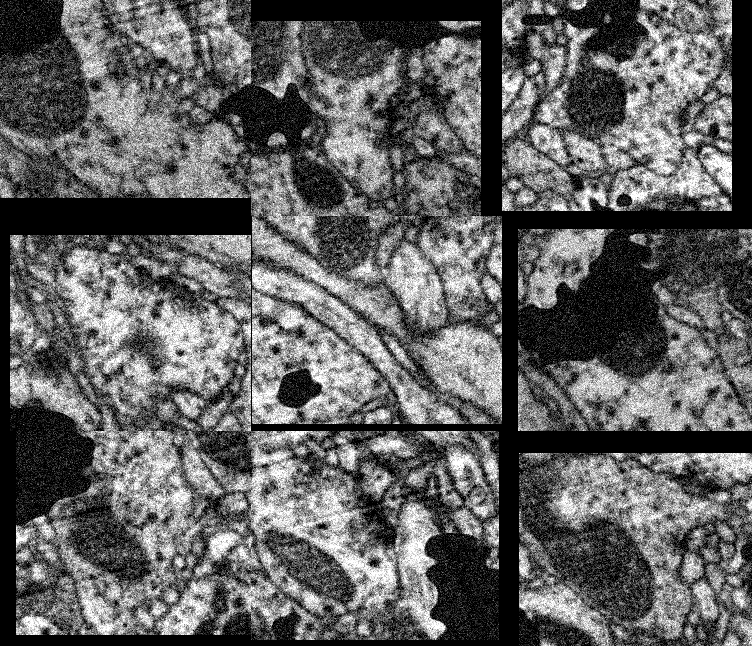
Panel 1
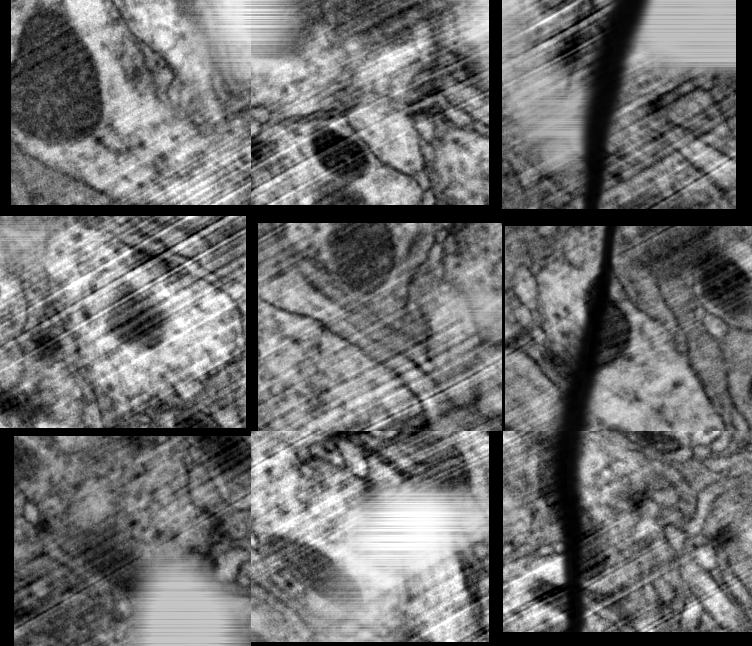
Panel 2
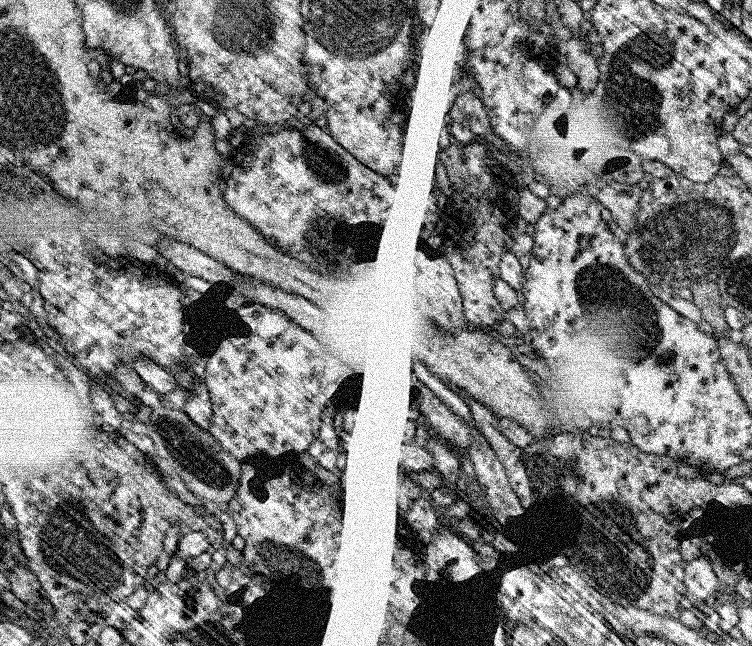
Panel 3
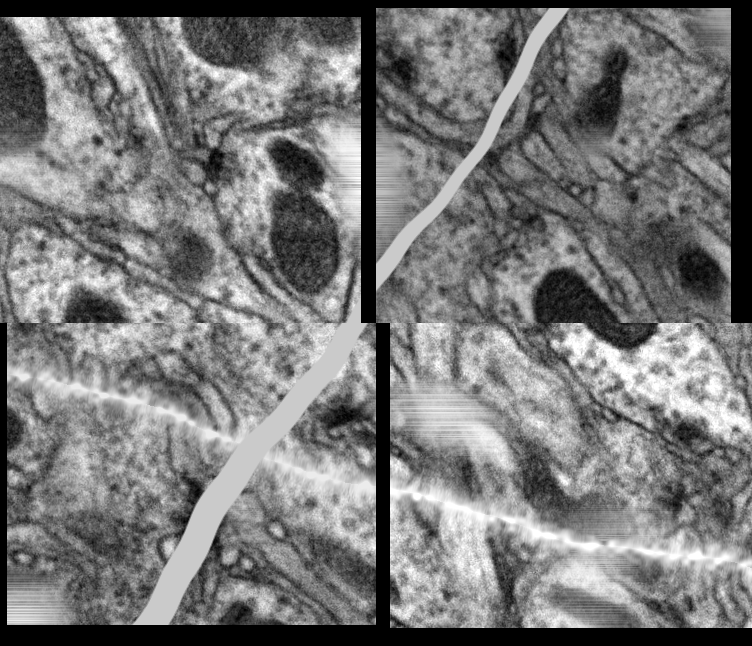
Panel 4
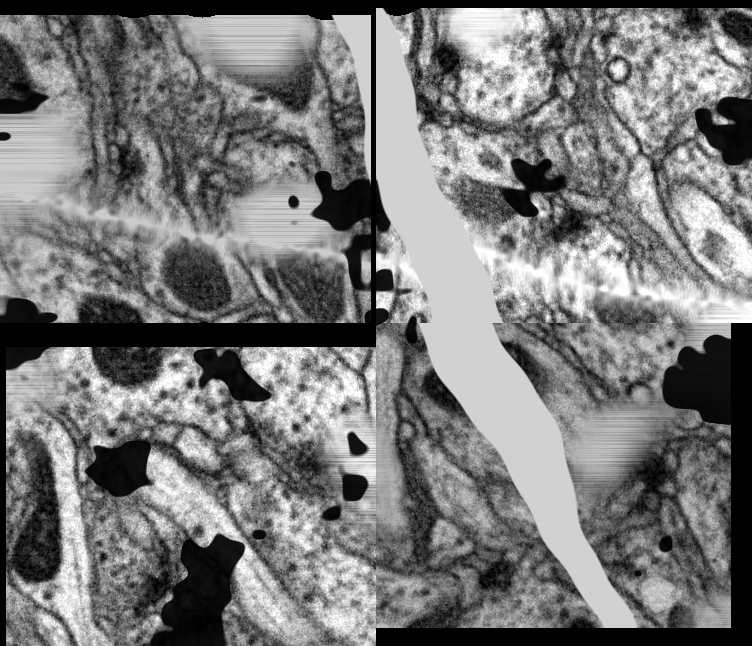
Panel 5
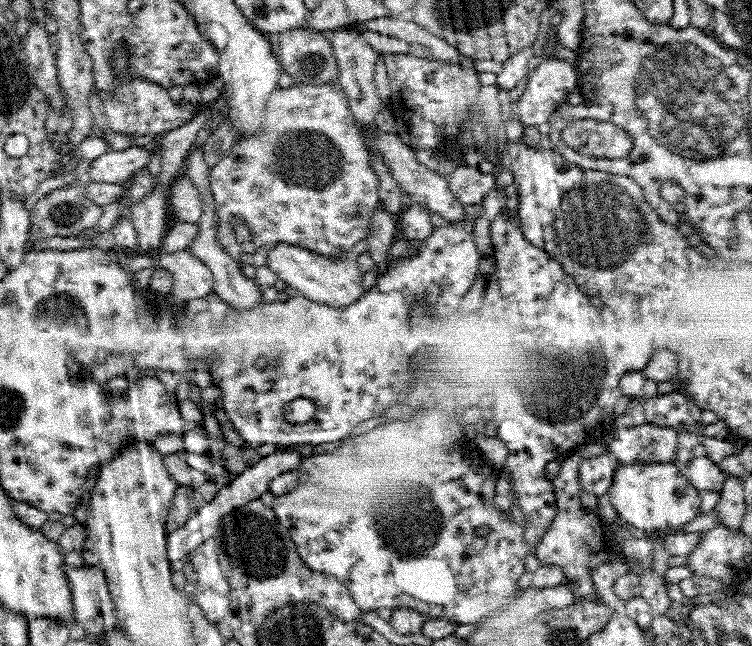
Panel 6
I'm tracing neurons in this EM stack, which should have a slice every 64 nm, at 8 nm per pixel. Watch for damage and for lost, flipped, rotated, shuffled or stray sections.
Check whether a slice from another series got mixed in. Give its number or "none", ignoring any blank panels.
6

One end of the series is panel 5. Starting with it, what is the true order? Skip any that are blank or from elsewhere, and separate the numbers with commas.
5, 4, 2, 1, 3

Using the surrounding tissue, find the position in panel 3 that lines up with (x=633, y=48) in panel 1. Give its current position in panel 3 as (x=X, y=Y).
(x=670, y=55)

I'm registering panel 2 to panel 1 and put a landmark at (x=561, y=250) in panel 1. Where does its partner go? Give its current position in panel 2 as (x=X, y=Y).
(x=566, y=250)

